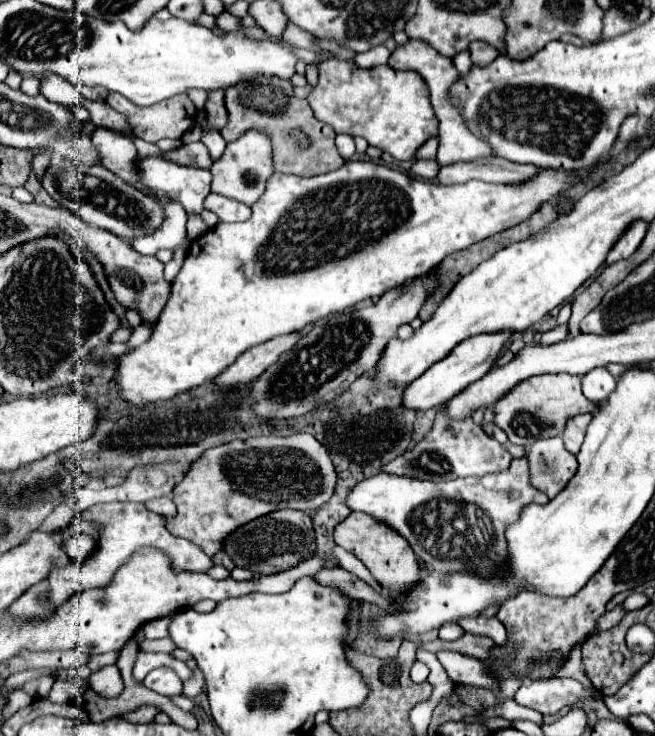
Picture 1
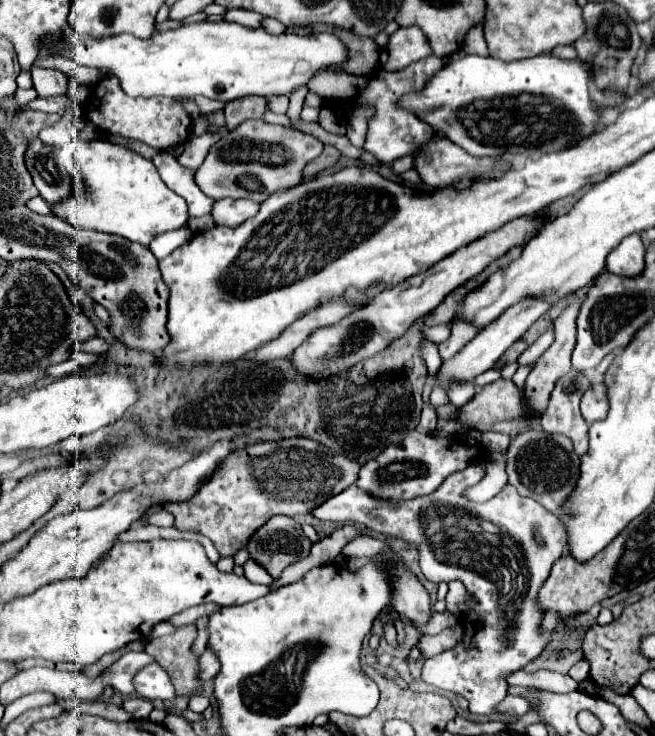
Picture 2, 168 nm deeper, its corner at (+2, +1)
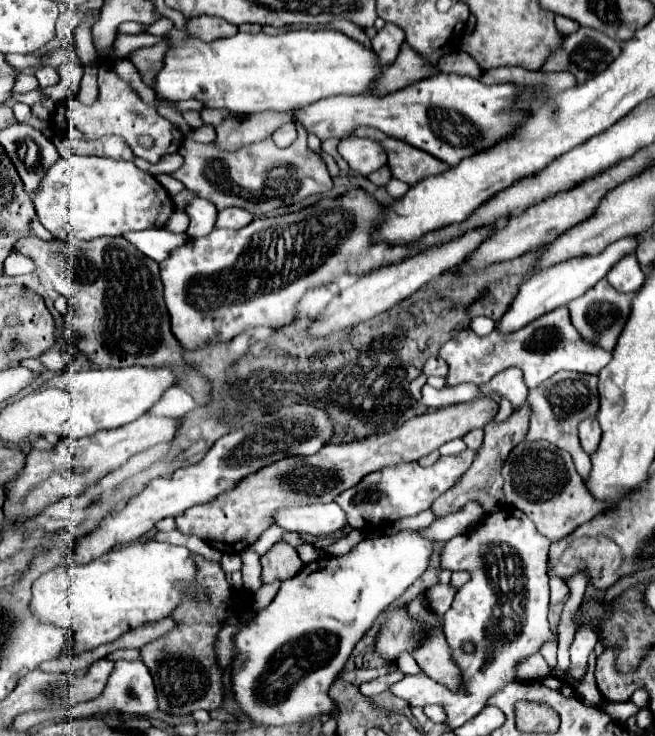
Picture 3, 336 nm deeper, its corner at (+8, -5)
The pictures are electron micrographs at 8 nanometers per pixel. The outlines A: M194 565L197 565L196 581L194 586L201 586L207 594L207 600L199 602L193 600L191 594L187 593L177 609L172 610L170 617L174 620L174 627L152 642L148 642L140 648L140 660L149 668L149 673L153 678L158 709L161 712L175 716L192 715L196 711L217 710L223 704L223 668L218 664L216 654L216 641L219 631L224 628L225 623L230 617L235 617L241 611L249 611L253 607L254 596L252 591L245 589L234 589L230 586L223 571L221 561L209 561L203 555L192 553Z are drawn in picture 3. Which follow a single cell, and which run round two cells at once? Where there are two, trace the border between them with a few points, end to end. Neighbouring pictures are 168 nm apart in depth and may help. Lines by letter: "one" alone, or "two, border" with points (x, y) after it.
A: one

